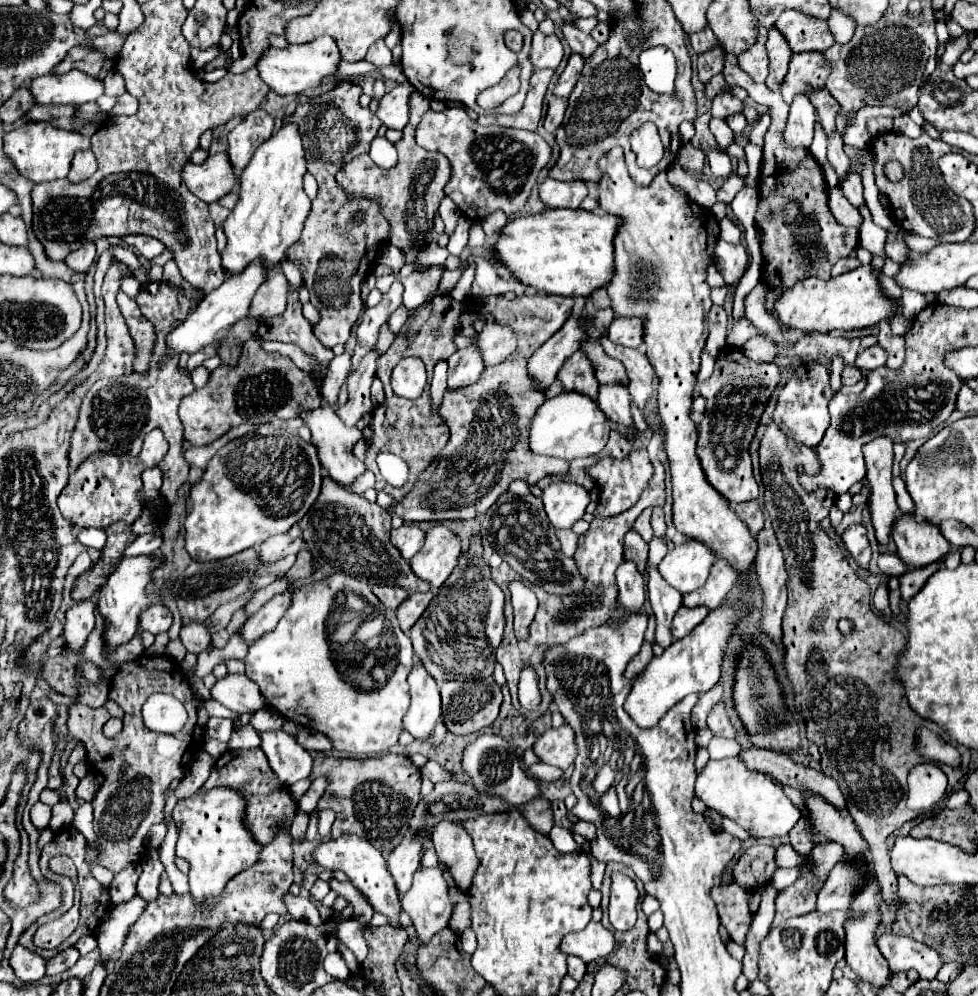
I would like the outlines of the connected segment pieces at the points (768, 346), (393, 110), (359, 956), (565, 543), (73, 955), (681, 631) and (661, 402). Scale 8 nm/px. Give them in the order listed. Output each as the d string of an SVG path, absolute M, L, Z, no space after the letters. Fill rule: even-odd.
M754 336L750 338L744 346L742 352L750 356L752 360L762 360L762 362L774 362L778 358L778 346L772 340L766 340L764 336Z
M408 82L396 84L390 92L384 94L376 116L382 120L382 124L386 128L402 130L408 124L408 116L410 116L408 98L410 98L410 94L412 94L412 86Z
M344 922L340 924L338 932L340 932L340 942L346 944L358 962L362 962L368 954L368 946L364 942L364 936L362 936L362 930L364 930L364 924L360 922Z
M566 530L566 532L556 532L560 544L562 544L562 552L566 556L574 556L576 548L578 548L578 536L572 532L572 530Z
M70 946L70 948L66 948L66 950L58 952L54 958L50 958L50 960L48 960L46 974L48 974L48 976L54 976L54 974L60 974L60 972L64 972L64 970L72 968L72 966L76 964L78 956L80 956L80 952L78 952L78 948L76 948L76 946Z
M682 606L676 616L674 616L674 622L672 622L672 636L678 640L678 638L684 638L692 632L692 628L696 628L708 614L708 608L706 606L696 606L696 608L686 608Z
M612 148L602 160L598 162L602 168L602 180L600 180L600 198L598 204L604 212L616 214L622 218L622 228L618 230L618 238L614 240L614 280L606 286L610 298L612 298L612 310L618 316L646 316L646 356L658 376L658 414L664 428L664 448L670 462L670 476L672 476L672 498L674 498L674 526L678 532L686 534L688 538L696 538L706 542L718 558L728 560L730 566L738 568L742 574L742 580L754 562L756 556L756 540L750 536L746 524L736 516L736 512L730 508L728 500L708 482L700 458L696 454L696 442L698 442L698 428L690 418L692 408L692 394L694 386L698 382L698 370L700 370L700 354L704 350L706 338L708 338L708 324L706 314L712 306L710 300L710 286L706 282L706 266L714 260L714 244L718 240L720 228L714 218L714 214L706 208L700 208L696 202L692 202L688 196L680 196L674 192L670 182L666 180L666 172L660 172L654 176L652 184L648 188L636 186L624 166L624 154L622 148Z

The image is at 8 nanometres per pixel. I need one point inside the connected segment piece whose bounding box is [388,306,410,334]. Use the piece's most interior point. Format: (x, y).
(399, 317)

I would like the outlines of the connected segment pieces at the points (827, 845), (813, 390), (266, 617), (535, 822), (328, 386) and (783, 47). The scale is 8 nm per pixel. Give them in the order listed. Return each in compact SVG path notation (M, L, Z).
M824 842L824 844L818 844L814 850L812 850L812 858L816 862L816 874L820 880L826 880L830 868L842 858L844 850L840 848L840 844L836 842Z
M818 362L804 364L800 368L796 368L796 372L788 378L786 386L778 394L774 422L790 440L810 446L810 448L816 448L830 424L830 416L828 416L830 398L832 398L832 388L830 388L828 370Z
M288 588L280 594L276 594L270 602L266 602L244 626L242 626L242 636L246 638L246 642L250 640L256 640L258 636L270 632L278 620L286 614L286 610L290 608L292 604L292 596L294 596L294 590Z
M536 798L530 800L526 806L522 806L526 820L530 822L532 828L538 828L538 832L550 832L550 828L554 826L554 812L552 812L552 804L546 798Z
M344 352L340 356L334 356L328 374L322 382L322 400L326 404L334 404L338 400L338 390L346 382L348 374L350 374L350 354Z
M770 28L770 32L768 32L766 50L768 50L768 58L770 58L770 74L766 78L766 86L772 92L776 92L776 90L780 90L780 86L786 78L792 52L790 52L790 46L786 44L784 36L776 28Z

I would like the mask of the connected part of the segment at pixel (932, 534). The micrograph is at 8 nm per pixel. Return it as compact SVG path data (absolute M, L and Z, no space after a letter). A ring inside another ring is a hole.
M900 516L892 530L892 540L900 560L908 568L924 568L950 552L950 544L938 532L938 526L918 524L912 516Z

